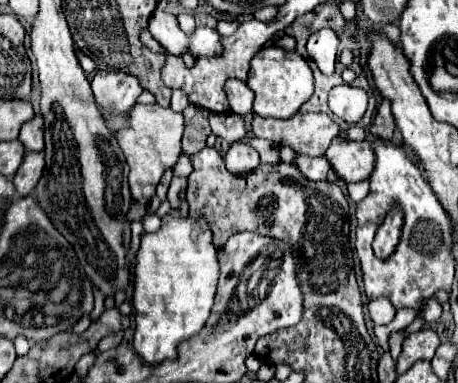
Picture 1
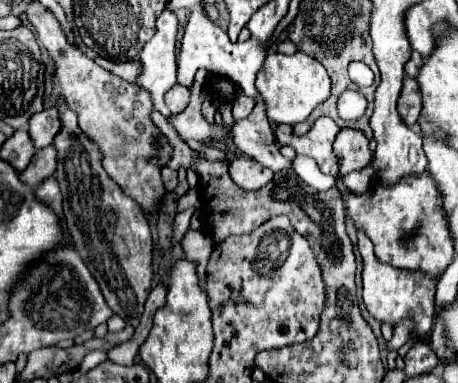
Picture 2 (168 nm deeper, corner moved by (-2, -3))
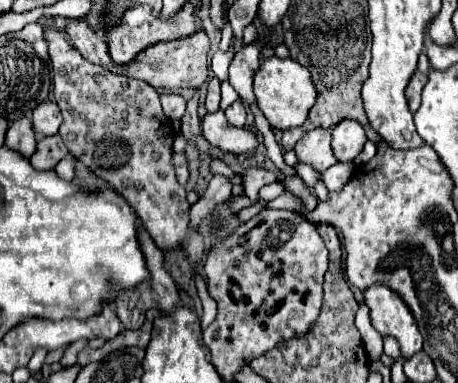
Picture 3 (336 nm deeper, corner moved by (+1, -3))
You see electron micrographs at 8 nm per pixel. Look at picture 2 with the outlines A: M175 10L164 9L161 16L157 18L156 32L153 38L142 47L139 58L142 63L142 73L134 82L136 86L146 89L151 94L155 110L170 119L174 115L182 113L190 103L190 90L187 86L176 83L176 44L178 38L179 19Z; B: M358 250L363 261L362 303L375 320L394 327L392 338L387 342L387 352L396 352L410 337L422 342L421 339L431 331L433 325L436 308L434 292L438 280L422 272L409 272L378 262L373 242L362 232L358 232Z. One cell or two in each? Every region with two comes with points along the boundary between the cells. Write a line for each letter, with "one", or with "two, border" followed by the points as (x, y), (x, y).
A: two, border (176, 84), (163, 96), (164, 104), (174, 114)
B: two, border (395, 328), (400, 321), (408, 320), (413, 325), (409, 333), (410, 336)

